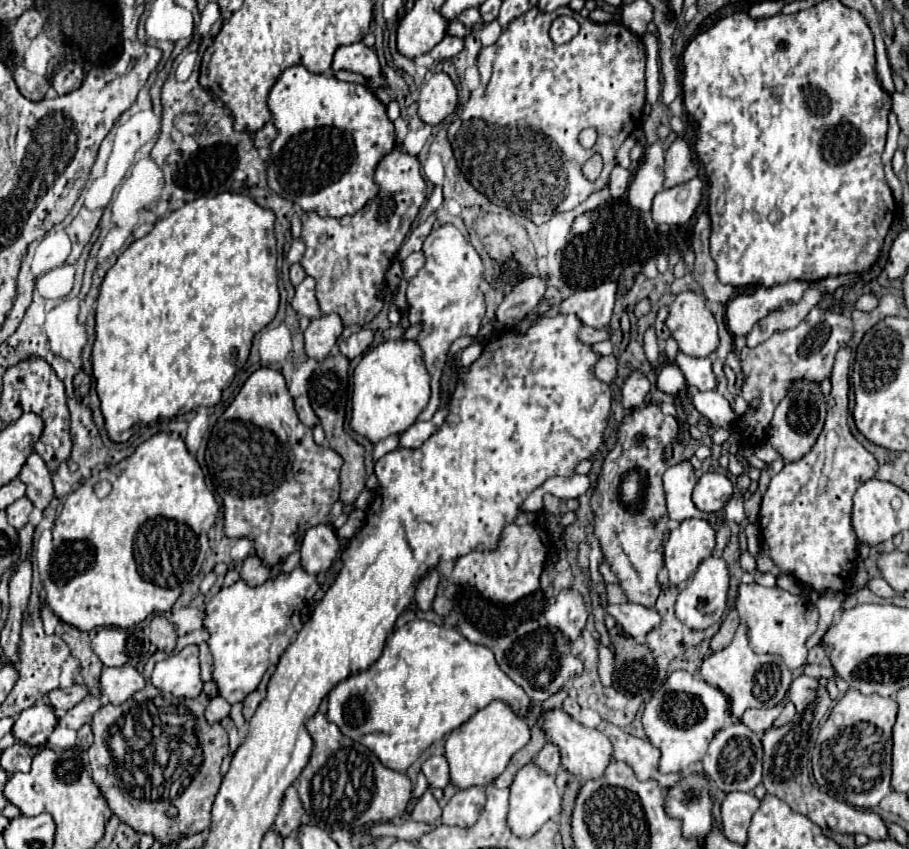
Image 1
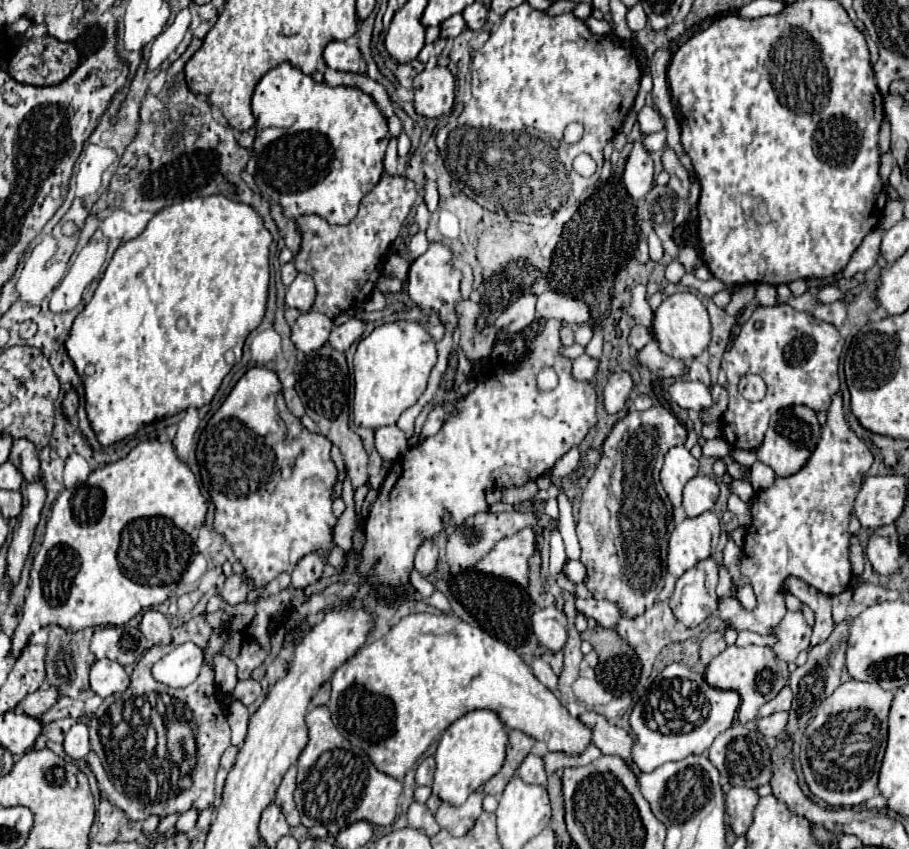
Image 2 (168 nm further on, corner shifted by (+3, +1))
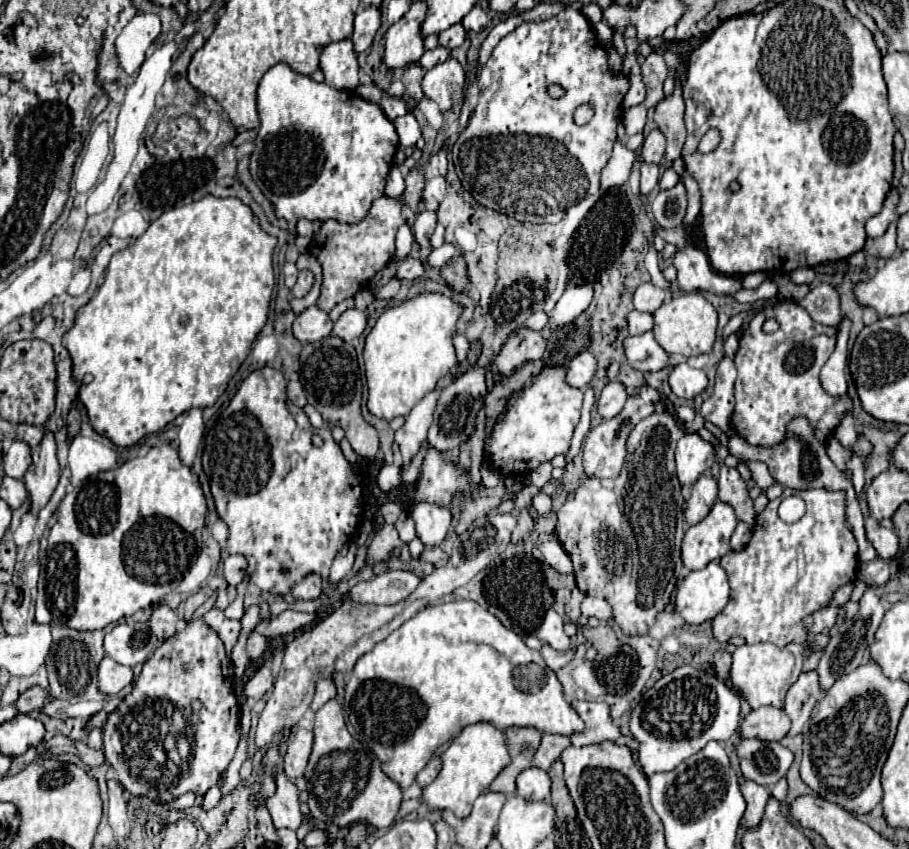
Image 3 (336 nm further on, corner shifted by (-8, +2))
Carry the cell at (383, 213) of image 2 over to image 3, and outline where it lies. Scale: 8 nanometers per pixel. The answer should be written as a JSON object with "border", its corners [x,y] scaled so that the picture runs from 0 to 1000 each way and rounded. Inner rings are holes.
{"border":[[[421,230],[410,237],[404,256],[397,263],[382,265],[382,263],[371,263],[366,258],[355,260],[353,272],[344,282],[342,293],[340,293],[349,303],[353,317],[355,317],[353,347],[349,355],[351,364],[362,369],[377,352],[391,350],[391,345],[397,343],[402,336],[406,338],[413,322],[419,319],[435,303],[437,270],[448,263],[441,253],[443,241],[446,241],[443,234]]]}

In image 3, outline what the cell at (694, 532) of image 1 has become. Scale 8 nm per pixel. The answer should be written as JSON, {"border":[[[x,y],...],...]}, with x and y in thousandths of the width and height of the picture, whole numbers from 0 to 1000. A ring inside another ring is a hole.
{"border":[[[789,590],[771,616],[754,625],[749,640],[751,665],[758,673],[767,673],[773,670],[778,663],[800,654],[804,649],[802,635],[809,625],[809,618],[811,611],[806,597]]]}

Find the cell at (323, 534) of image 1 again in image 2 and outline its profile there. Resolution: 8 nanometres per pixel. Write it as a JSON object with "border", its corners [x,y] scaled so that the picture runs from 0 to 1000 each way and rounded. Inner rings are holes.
{"border":[[[339,653],[326,664],[326,671],[321,674],[319,690],[326,695],[334,695],[337,690],[350,686],[350,681],[354,678],[354,671],[356,671],[354,653]]]}

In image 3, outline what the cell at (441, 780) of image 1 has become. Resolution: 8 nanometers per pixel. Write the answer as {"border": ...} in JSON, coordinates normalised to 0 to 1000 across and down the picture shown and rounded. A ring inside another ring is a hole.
{"border":[[[476,892],[470,901],[468,901],[468,906],[459,913],[459,922],[463,925],[463,927],[470,927],[481,913],[483,913],[483,906],[485,906],[485,892]]]}

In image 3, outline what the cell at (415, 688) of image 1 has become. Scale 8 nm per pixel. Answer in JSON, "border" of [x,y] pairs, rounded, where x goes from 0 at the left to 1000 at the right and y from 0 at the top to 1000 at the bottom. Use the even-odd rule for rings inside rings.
{"border":[[[512,706],[463,717],[426,753],[415,757],[410,767],[402,769],[393,779],[380,807],[377,835],[388,863],[417,892],[419,906],[435,922],[439,922],[441,929],[448,929],[457,920],[459,910],[465,906],[465,901],[470,901],[483,878],[492,875],[496,868],[503,868],[505,861],[518,852],[540,849],[549,859],[564,854],[589,856],[595,863],[622,868],[641,863],[644,859],[641,847],[619,823],[617,804],[600,783],[597,771],[582,764],[567,743],[556,741],[551,731],[529,713]],[[584,783],[593,793],[580,793],[584,790]],[[573,788],[578,788],[578,793],[573,793]]]}

